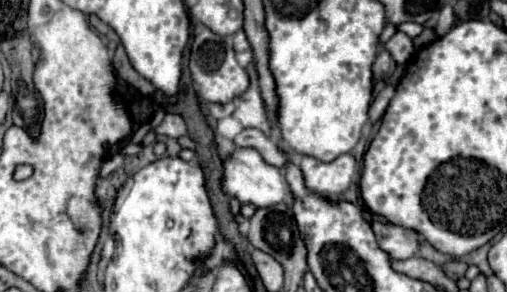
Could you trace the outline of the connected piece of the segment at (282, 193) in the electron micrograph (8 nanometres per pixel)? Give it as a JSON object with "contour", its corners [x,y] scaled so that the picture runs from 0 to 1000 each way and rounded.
{"contour":[[[465,507],[442,548],[438,651],[450,678],[465,678],[473,699],[501,699],[505,712],[529,712],[529,705],[552,699],[564,678],[568,630],[560,616],[556,582],[525,562],[501,507]]]}

